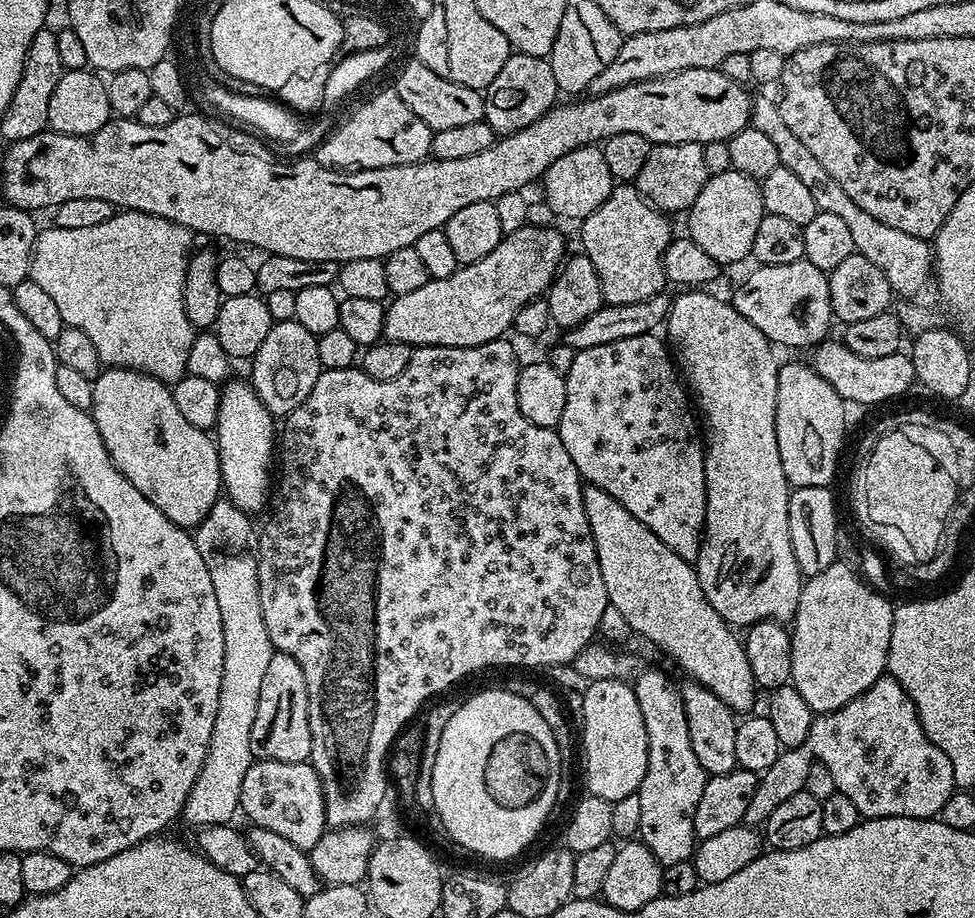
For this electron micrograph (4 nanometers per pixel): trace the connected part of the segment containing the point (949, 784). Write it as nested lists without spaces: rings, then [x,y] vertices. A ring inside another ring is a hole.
[[[890,674],[879,676],[858,698],[846,702],[833,712],[817,715],[810,726],[810,734],[806,734],[806,742],[800,748],[789,748],[781,751],[778,762],[770,766],[757,779],[754,798],[750,798],[750,806],[746,806],[744,824],[748,826],[760,826],[764,821],[786,802],[794,794],[804,791],[804,779],[808,773],[808,767],[813,763],[826,766],[830,775],[834,777],[834,786],[838,792],[846,794],[854,806],[858,806],[861,817],[874,816],[909,816],[926,820],[939,817],[942,806],[946,806],[946,798],[956,788],[954,782],[954,766],[950,766],[950,758],[938,750],[926,738],[922,730],[922,722],[916,713],[914,702],[906,690],[902,690],[900,683]]]

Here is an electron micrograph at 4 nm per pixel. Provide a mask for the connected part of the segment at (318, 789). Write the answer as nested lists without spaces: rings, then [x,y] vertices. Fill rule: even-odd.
[[[256,760],[242,778],[239,811],[245,812],[257,828],[274,830],[281,838],[294,842],[309,853],[326,831],[324,787],[308,762],[274,762]]]

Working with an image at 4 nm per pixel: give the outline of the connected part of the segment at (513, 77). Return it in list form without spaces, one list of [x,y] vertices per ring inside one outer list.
[[[523,54],[509,56],[506,66],[498,70],[498,78],[494,78],[494,82],[490,82],[490,86],[483,89],[482,95],[484,119],[500,136],[508,136],[511,132],[530,126],[546,115],[558,100],[551,59]]]

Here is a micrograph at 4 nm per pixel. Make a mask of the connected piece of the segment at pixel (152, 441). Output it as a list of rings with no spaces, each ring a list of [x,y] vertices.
[[[105,367],[100,375],[92,381],[92,389],[94,390],[94,398],[92,399],[90,415],[92,421],[98,426],[98,434],[102,434],[102,442],[106,446],[114,466],[131,482],[134,490],[138,490],[150,502],[154,502],[154,506],[158,506],[158,510],[162,510],[162,514],[166,514],[166,518],[170,518],[170,522],[174,522],[179,528],[195,529],[196,525],[201,524],[206,518],[206,514],[210,514],[210,510],[222,496],[220,451],[216,448],[215,439],[205,429],[198,426],[190,426],[190,422],[186,422],[186,418],[182,418],[182,414],[178,411],[178,405],[174,403],[171,387],[164,381],[150,376],[144,371],[136,371],[133,368]]]

